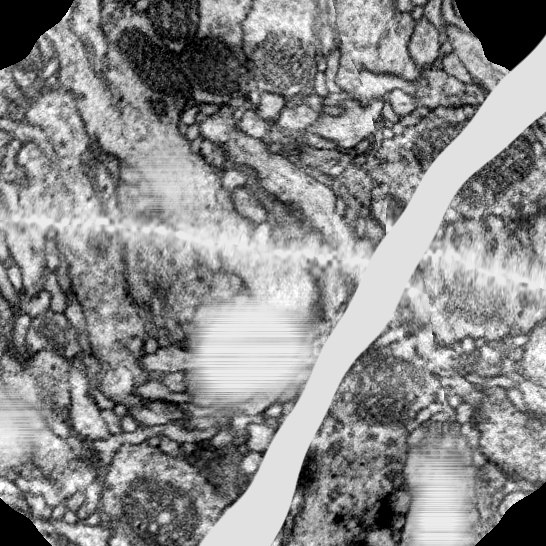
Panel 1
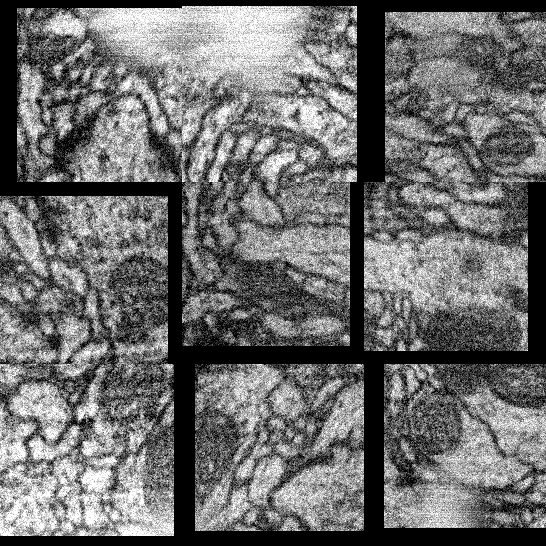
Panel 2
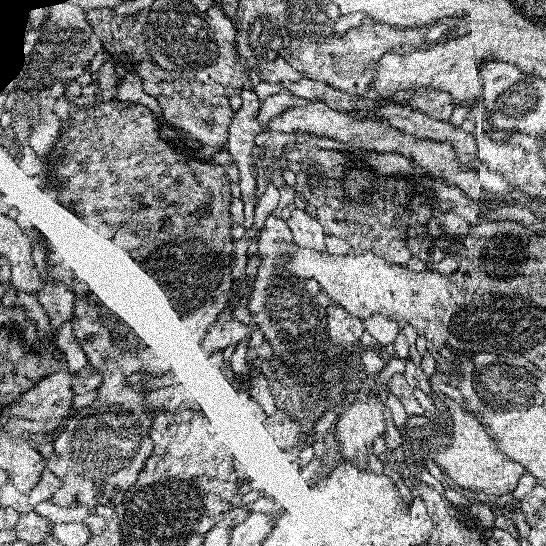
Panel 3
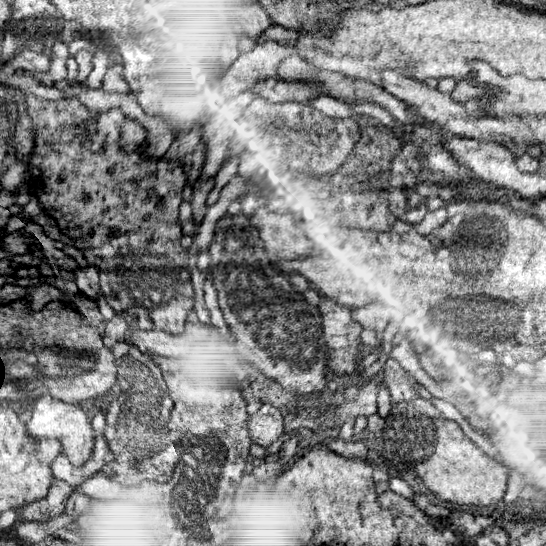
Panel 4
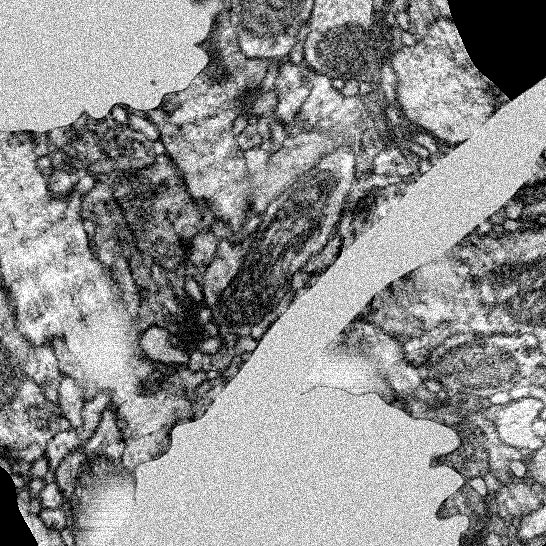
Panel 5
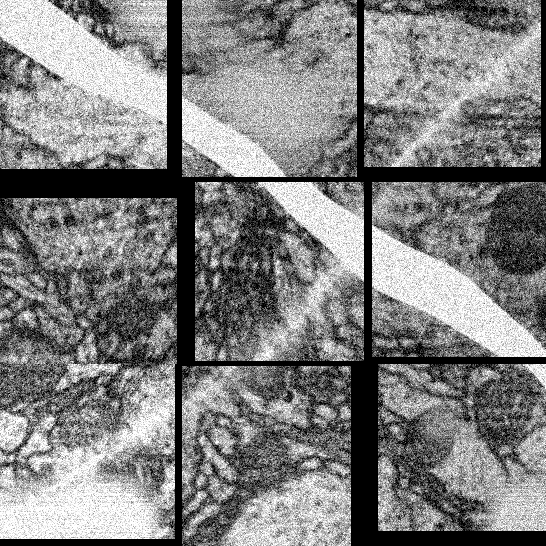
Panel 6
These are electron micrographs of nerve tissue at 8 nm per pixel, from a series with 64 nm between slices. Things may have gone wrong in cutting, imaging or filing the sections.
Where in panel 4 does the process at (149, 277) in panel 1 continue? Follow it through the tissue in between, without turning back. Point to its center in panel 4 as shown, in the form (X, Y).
(356, 194)

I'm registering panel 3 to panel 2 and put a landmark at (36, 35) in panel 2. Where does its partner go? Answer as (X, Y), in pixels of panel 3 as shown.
(50, 25)

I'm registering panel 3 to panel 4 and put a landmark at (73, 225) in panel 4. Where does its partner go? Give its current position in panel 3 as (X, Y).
(87, 217)

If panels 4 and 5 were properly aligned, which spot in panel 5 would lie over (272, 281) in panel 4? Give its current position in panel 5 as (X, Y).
(251, 264)

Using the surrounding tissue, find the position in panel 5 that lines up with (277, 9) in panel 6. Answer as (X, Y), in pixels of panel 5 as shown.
(35, 373)

